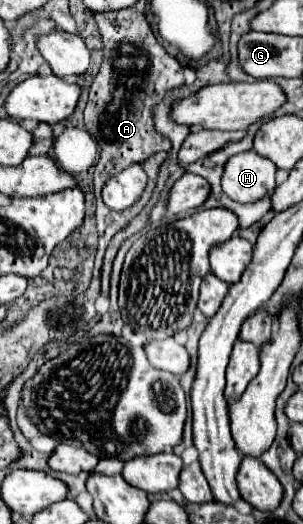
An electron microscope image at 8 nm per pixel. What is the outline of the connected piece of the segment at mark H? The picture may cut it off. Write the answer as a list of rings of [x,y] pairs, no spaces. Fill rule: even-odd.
[[[253,150],[231,156],[223,168],[223,192],[237,202],[255,202],[275,188],[275,164]]]

